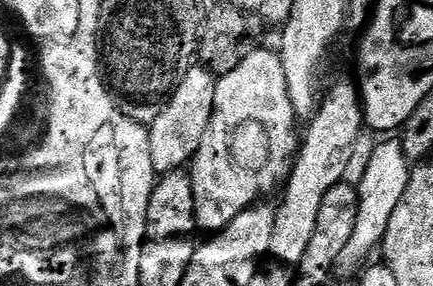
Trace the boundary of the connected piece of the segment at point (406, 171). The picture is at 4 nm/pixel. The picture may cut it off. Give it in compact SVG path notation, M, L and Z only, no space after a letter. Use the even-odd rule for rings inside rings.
M376 142L373 157L366 166L365 175L361 179L359 188L359 208L357 209L357 229L353 229L353 237L349 237L349 245L341 252L339 267L355 267L358 263L366 264L371 250L378 248L385 237L385 229L389 229L389 217L393 217L393 209L405 197L405 189L411 180L413 167L403 151L402 142Z

